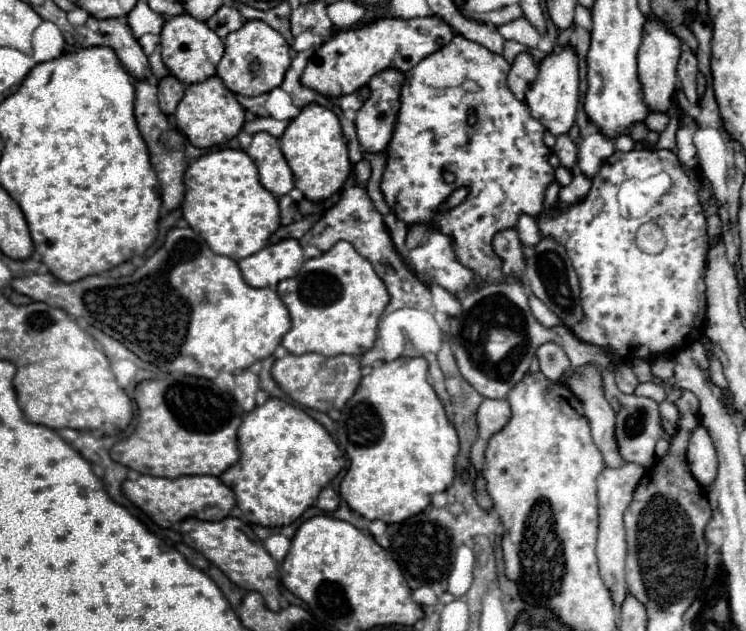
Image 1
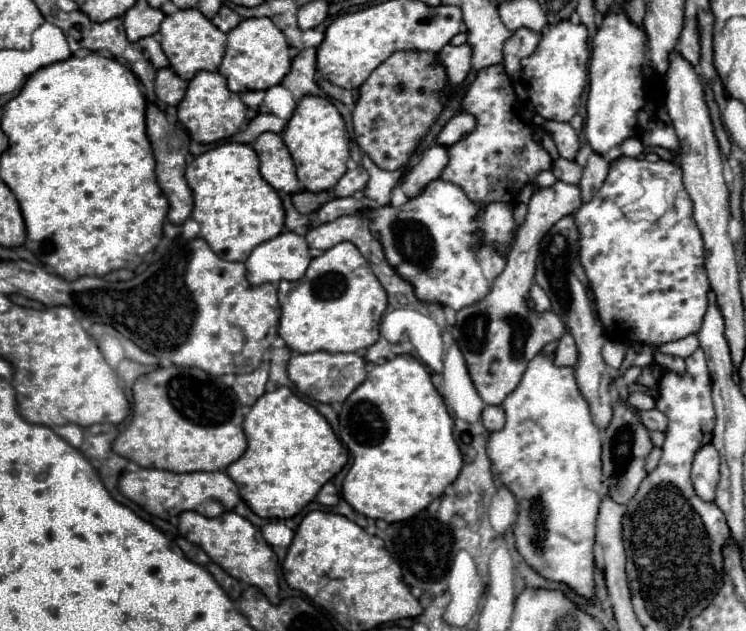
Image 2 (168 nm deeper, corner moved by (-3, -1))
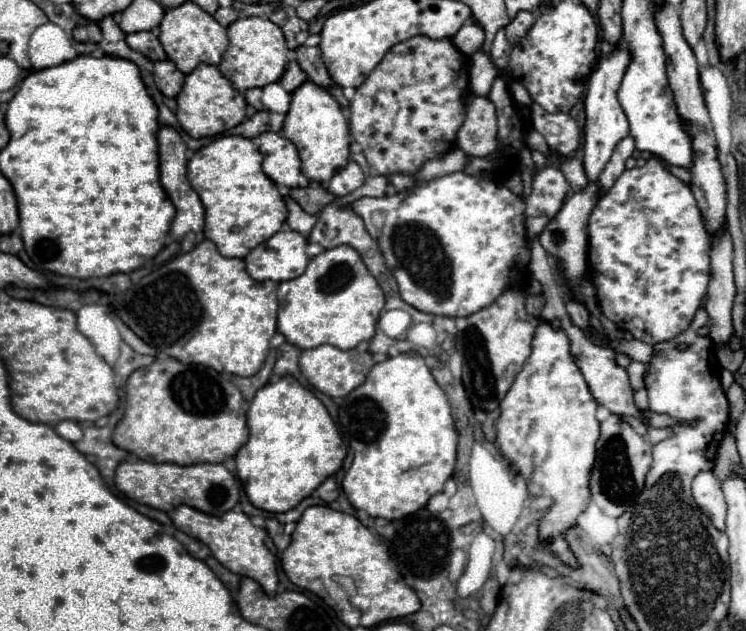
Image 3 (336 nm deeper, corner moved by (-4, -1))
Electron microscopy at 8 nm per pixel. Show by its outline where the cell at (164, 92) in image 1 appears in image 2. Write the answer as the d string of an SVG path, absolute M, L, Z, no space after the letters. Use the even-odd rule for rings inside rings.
M172 67L158 69L156 75L156 97L166 105L178 105L186 93L186 81L180 79Z

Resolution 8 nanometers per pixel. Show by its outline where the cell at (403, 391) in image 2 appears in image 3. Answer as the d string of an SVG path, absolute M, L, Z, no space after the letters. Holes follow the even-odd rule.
M413 351L375 363L367 381L343 399L339 423L343 437L349 437L353 449L353 465L345 473L341 488L355 509L363 509L371 517L395 521L423 509L433 495L443 491L447 479L453 475L457 463L457 431L451 407L425 359Z

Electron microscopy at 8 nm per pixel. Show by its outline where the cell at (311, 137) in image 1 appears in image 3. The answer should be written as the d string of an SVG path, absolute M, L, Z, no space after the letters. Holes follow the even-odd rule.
M305 81L299 89L293 91L293 101L285 115L281 135L295 143L301 159L301 171L309 181L327 183L331 181L331 175L335 175L335 171L343 169L349 163L351 135L341 107L329 95L329 91L317 87L311 81Z

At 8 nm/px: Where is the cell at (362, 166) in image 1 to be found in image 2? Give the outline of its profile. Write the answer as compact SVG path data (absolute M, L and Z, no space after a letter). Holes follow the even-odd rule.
M358 165L356 169L346 171L346 173L340 177L340 181L338 181L336 187L334 187L334 193L336 193L336 197L350 197L350 195L354 195L356 191L364 189L366 183L368 183L368 173L366 173L366 169L364 169L362 165Z

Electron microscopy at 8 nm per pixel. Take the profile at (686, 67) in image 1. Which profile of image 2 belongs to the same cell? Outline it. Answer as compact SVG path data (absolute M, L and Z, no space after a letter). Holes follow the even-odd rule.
M684 17L684 27L676 43L676 51L682 53L682 57L692 65L696 65L700 59L700 33L696 21L692 21L690 17Z

